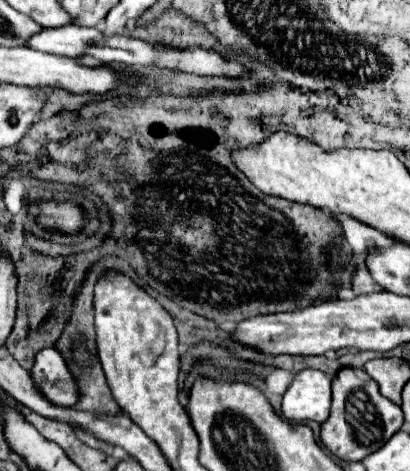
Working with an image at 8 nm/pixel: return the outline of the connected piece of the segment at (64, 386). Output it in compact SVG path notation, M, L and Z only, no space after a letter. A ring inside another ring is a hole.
M44 348L38 352L32 376L36 384L44 388L44 396L48 396L54 404L74 406L80 400L78 384L56 348Z

